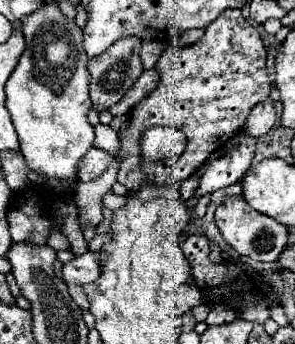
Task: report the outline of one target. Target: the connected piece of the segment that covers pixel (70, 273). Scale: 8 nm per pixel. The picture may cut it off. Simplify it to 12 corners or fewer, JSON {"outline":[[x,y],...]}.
{"outline":[[87,251],[63,265],[73,301],[89,309],[85,285],[99,279],[101,253]]}

